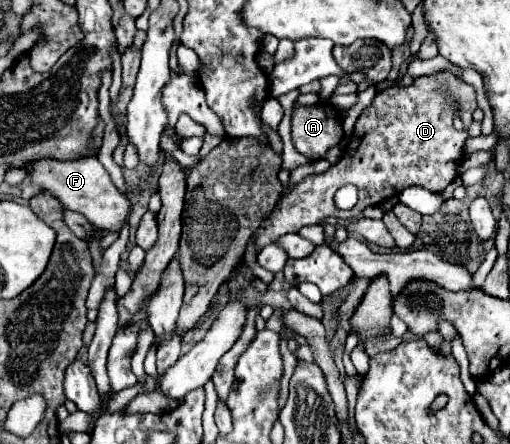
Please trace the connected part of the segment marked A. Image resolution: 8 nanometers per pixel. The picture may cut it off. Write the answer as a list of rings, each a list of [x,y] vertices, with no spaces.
[[[316,103],[294,107],[292,141],[298,153],[310,161],[326,159],[326,153],[342,139],[342,113],[334,105]]]

